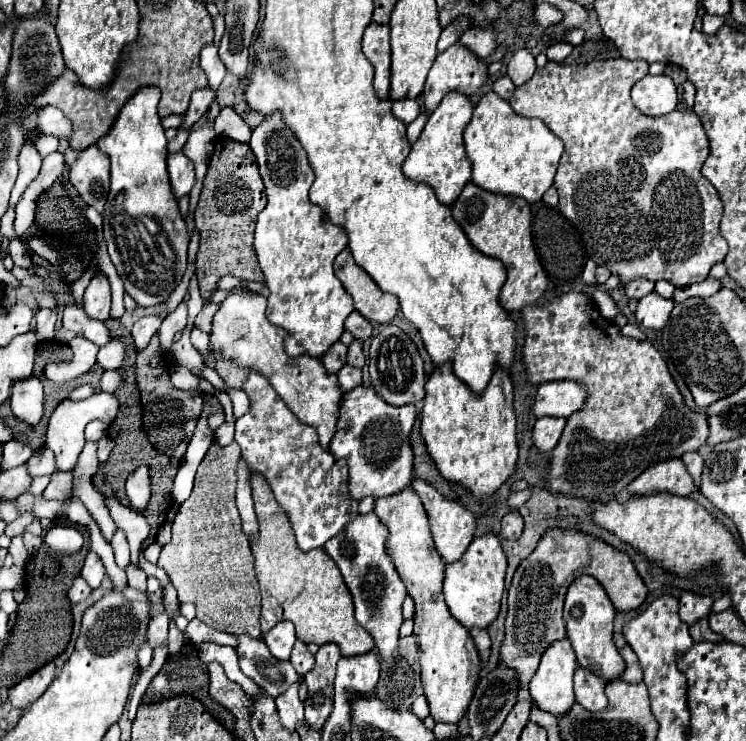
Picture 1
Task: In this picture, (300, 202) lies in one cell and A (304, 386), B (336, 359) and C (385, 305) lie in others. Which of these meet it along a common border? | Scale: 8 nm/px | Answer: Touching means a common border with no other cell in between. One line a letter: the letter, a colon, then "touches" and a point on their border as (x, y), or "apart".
A: touches (285, 336)
B: touches (328, 349)
C: touches (340, 281)

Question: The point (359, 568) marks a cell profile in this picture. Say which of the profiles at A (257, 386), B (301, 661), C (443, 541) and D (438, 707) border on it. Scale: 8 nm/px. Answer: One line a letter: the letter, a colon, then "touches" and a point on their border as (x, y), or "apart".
A: touches (341, 530)
B: apart
C: apart
D: touches (389, 554)

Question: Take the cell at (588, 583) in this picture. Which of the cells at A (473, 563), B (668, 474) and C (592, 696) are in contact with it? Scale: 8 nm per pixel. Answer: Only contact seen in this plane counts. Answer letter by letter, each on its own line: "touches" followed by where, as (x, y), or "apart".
A: apart
B: apart
C: touches (593, 673)

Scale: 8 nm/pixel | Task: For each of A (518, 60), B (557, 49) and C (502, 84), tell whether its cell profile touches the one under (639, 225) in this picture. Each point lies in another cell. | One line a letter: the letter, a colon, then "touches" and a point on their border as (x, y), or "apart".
A: touches (528, 79)
B: touches (556, 61)
C: touches (512, 94)

